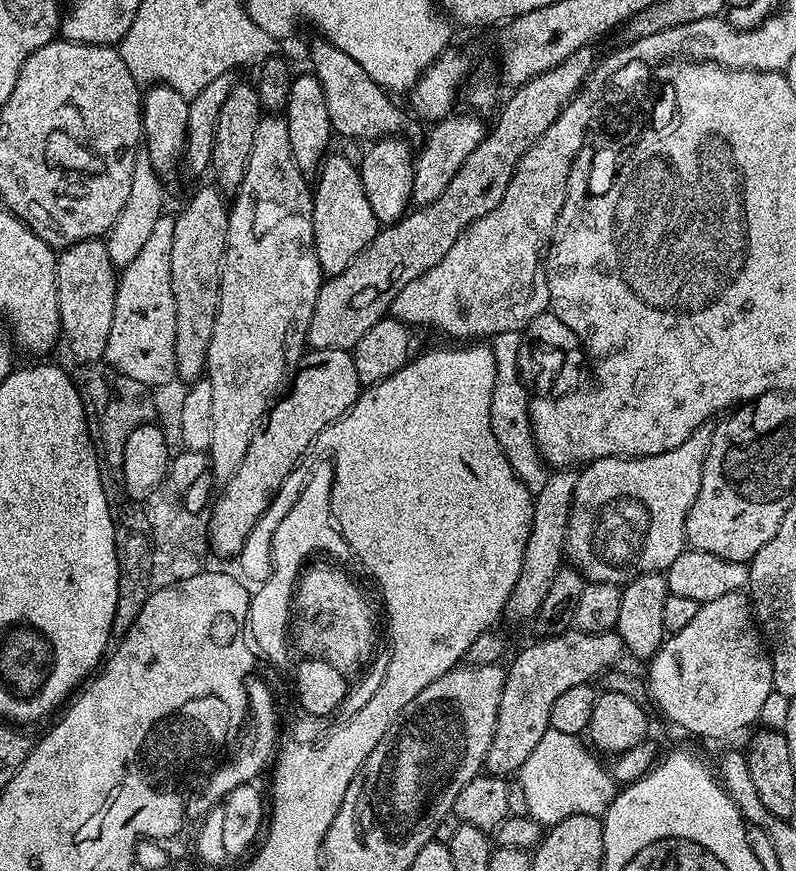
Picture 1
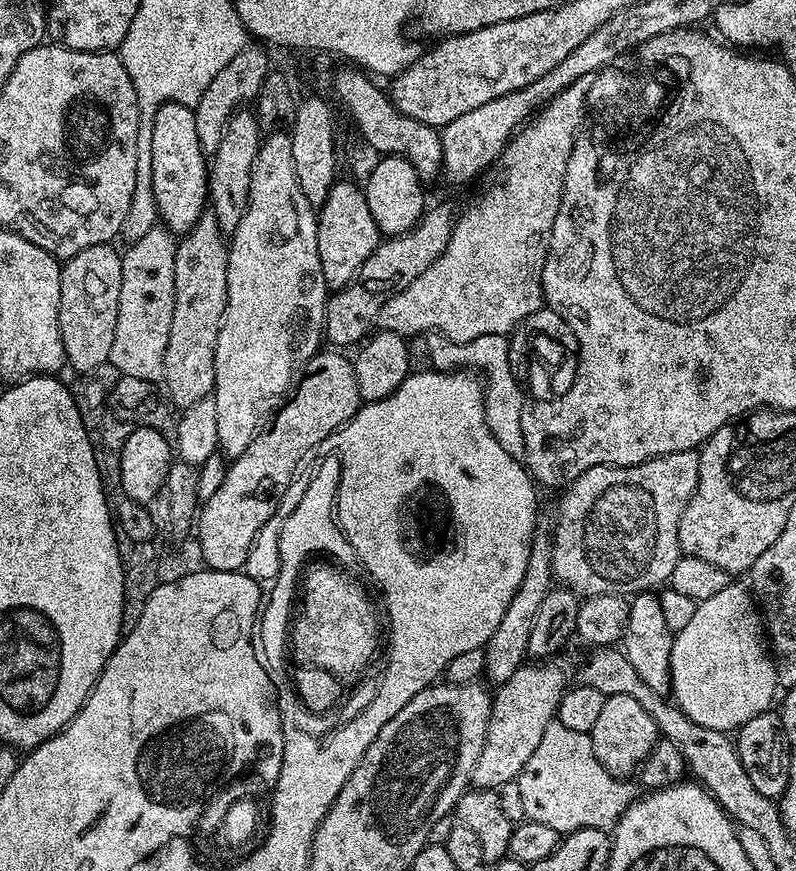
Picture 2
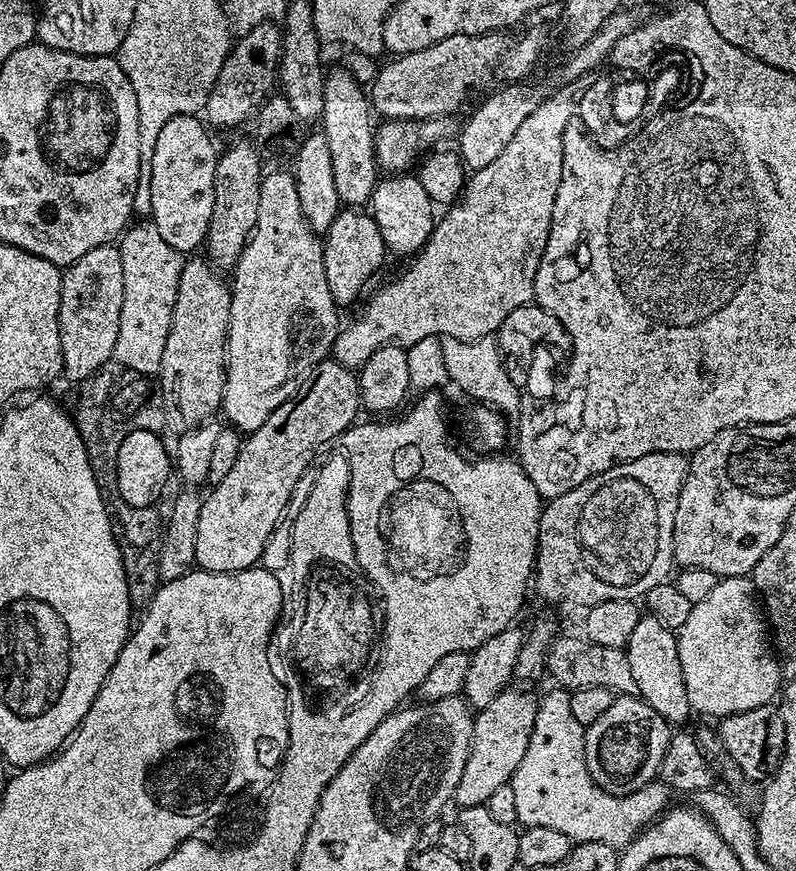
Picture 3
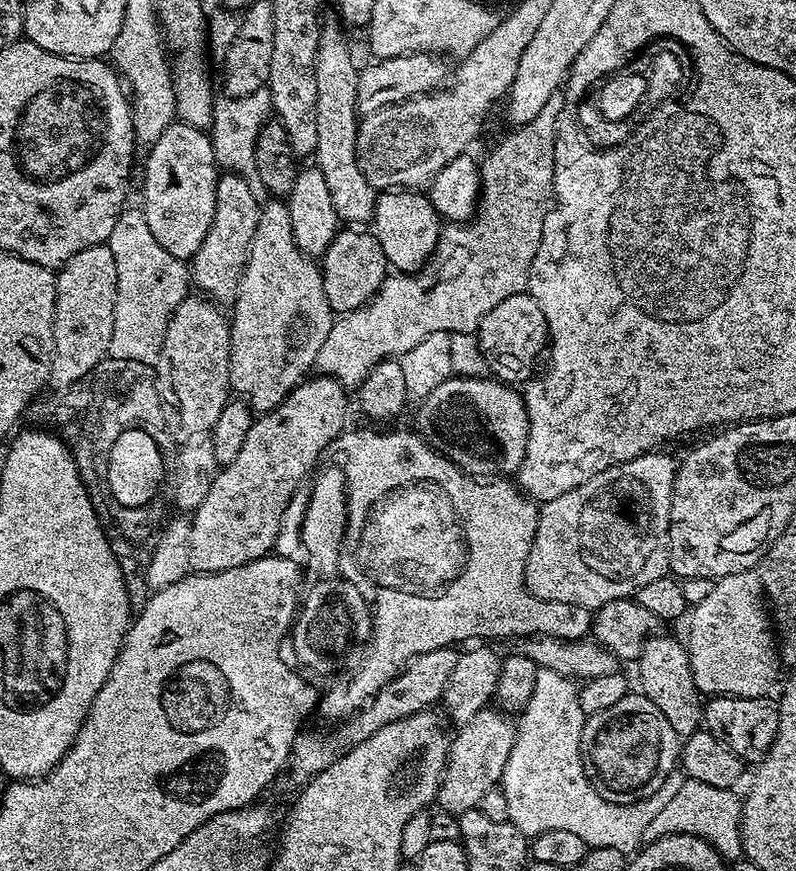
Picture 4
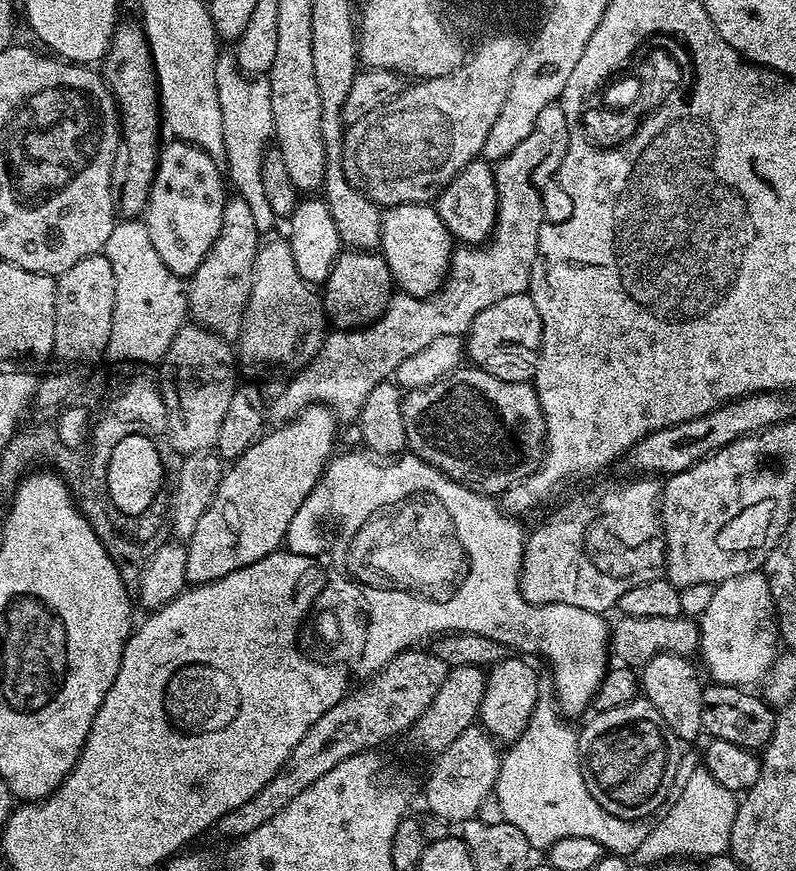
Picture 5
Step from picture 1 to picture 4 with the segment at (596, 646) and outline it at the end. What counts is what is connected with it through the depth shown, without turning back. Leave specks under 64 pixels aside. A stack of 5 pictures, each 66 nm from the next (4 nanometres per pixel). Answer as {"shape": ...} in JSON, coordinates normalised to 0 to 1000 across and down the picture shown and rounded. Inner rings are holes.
{"shape":[[[614,811],[607,813],[590,829],[572,842],[563,862],[563,878],[558,885],[558,899],[553,901],[550,923],[559,932],[577,935],[602,928],[606,916],[617,905],[632,897],[636,875],[648,851],[648,831],[634,819]]]}

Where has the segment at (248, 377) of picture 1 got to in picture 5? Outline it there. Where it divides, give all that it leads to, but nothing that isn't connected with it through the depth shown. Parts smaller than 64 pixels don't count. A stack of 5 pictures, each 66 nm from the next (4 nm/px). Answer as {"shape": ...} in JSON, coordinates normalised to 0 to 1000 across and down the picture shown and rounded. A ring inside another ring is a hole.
{"shape":[[[333,274],[322,293],[314,347],[307,362],[307,378],[299,387],[300,412],[327,423],[353,423],[361,429],[371,429],[396,411],[408,385],[410,364],[403,336],[374,315],[361,274]]]}

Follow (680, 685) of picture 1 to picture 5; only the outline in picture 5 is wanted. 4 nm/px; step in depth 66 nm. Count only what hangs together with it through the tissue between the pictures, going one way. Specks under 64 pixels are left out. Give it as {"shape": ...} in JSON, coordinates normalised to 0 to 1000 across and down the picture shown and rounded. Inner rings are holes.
{"shape":[[[959,656],[927,659],[927,664],[908,666],[898,672],[897,687],[892,687],[892,696],[877,708],[879,719],[879,743],[877,753],[884,757],[889,772],[901,785],[916,785],[920,789],[938,791],[942,785],[954,786],[970,768],[970,761],[977,752],[977,713],[975,697],[967,682],[965,665]]]}

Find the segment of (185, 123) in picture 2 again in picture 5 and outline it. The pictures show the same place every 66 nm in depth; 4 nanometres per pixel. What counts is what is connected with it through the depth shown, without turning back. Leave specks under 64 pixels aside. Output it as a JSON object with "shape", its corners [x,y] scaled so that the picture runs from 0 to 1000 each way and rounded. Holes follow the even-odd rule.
{"shape":[[[216,158],[212,162],[202,169],[201,189],[196,193],[191,223],[178,251],[188,264],[188,278],[193,278],[198,296],[204,296],[219,315],[239,319],[249,305],[254,305],[254,299],[279,264],[284,207],[278,189],[259,177],[259,172],[232,161]]]}

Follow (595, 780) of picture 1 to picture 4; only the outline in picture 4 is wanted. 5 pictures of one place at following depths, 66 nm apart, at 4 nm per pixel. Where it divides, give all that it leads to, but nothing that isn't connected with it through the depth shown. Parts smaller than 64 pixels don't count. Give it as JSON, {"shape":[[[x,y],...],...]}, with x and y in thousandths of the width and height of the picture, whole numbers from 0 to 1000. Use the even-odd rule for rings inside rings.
{"shape":[[[675,766],[671,778],[671,797],[666,797],[666,806],[661,806],[657,817],[652,819],[648,831],[648,851],[636,875],[636,884],[631,904],[636,912],[636,930],[638,945],[644,946],[656,959],[665,962],[681,958],[688,953],[712,953],[726,958],[731,967],[739,969],[740,975],[765,974],[785,980],[794,980],[809,969],[812,952],[822,938],[829,933],[839,922],[847,917],[847,912],[861,897],[854,889],[845,889],[837,893],[837,898],[817,916],[803,918],[796,923],[773,923],[761,921],[734,887],[731,870],[729,869],[729,853],[736,823],[729,809],[729,791],[722,780],[714,780],[696,769]]]}

